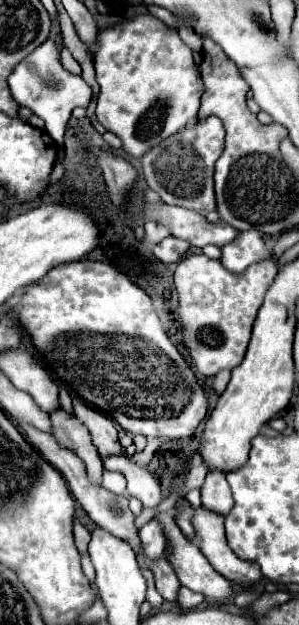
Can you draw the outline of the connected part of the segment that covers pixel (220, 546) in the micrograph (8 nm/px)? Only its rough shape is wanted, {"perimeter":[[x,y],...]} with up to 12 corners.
{"perimeter":[[199,505],[191,521],[199,549],[215,571],[253,587],[259,565],[239,559],[223,529],[225,517]]}

